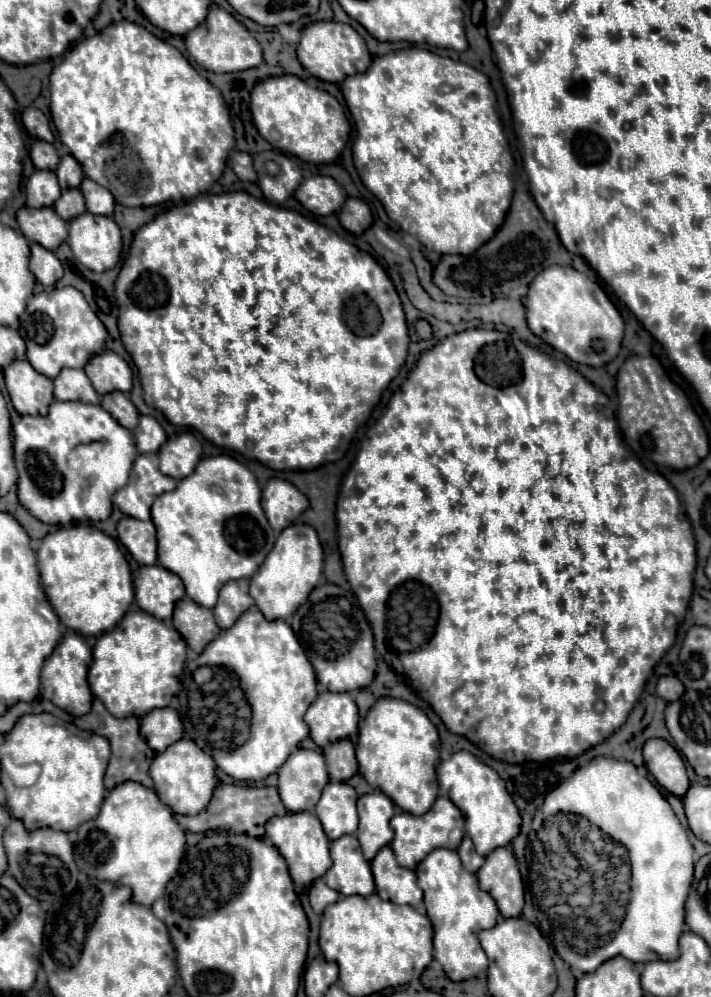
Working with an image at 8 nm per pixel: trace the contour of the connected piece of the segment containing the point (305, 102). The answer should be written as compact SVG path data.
M295 75L267 77L257 83L251 93L251 113L263 139L267 139L273 147L309 163L335 161L341 155L351 131L349 119L339 101L327 91L309 87Z

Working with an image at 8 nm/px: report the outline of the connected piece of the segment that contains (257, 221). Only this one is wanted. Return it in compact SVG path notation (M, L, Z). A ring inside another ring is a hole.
M245 191L195 197L191 203L174 206L143 225L135 233L129 257L125 259L125 265L115 281L115 297L119 307L121 339L139 371L145 403L159 409L171 425L195 427L195 431L217 447L237 451L277 471L309 471L325 463L339 461L349 449L359 425L369 419L385 387L399 375L409 347L401 299L395 293L393 281L385 269L369 253L363 253L317 221L311 221L297 211L255 198Z

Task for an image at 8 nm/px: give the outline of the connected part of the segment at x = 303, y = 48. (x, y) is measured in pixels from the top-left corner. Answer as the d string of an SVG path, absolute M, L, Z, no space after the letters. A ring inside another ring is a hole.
M317 21L305 27L297 47L297 57L313 77L329 83L341 83L345 81L345 77L363 73L373 61L363 37L351 25L337 21Z

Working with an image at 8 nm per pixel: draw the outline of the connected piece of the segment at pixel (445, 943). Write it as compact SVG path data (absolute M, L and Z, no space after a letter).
M433 849L433 853L429 853L421 865L417 865L415 873L417 883L425 893L425 909L435 931L433 957L443 965L451 981L477 977L487 969L487 957L477 941L477 933L481 929L491 929L497 923L499 909L495 901L489 897L489 893L479 889L477 877L465 871L459 855L451 849Z

